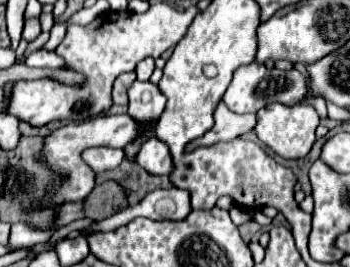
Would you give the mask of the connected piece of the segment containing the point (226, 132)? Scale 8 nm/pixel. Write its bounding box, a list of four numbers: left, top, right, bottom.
[191,102,257,148]

